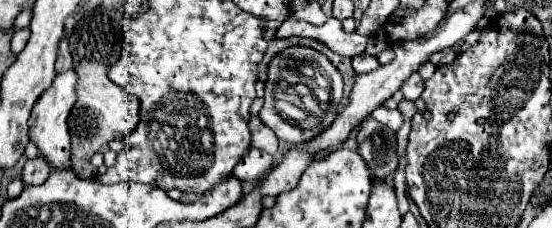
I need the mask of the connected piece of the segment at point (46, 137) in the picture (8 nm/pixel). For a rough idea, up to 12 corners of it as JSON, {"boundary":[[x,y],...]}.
{"boundary":[[74,69],[38,97],[30,139],[58,169],[70,167]]}

